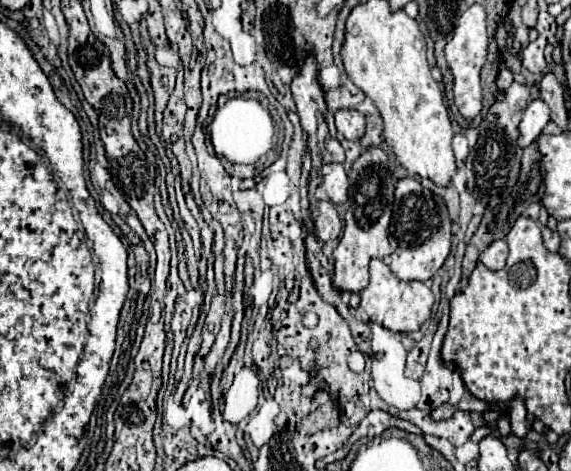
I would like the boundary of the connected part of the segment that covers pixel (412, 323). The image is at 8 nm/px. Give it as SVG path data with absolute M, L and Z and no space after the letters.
M379 258L371 260L369 272L371 272L371 282L361 292L361 308L367 312L369 320L391 332L417 332L421 328L421 324L431 316L433 292L423 282L399 280L389 270L389 266Z

